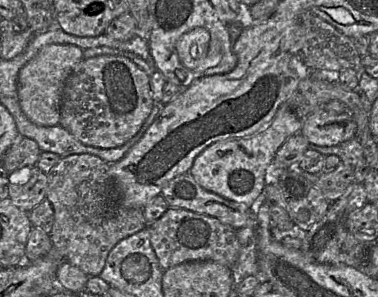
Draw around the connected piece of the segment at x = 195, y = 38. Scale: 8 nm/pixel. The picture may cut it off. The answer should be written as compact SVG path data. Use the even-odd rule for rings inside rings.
M194 28L177 41L176 50L182 63L196 69L204 62L210 42L210 33L205 28Z

